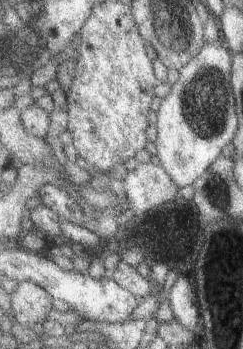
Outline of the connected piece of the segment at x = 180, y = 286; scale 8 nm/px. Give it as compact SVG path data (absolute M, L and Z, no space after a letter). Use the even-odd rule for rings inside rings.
M180 277L169 294L171 309L175 319L178 319L186 329L194 331L202 319L202 309L198 297L198 289L190 283L190 279Z

